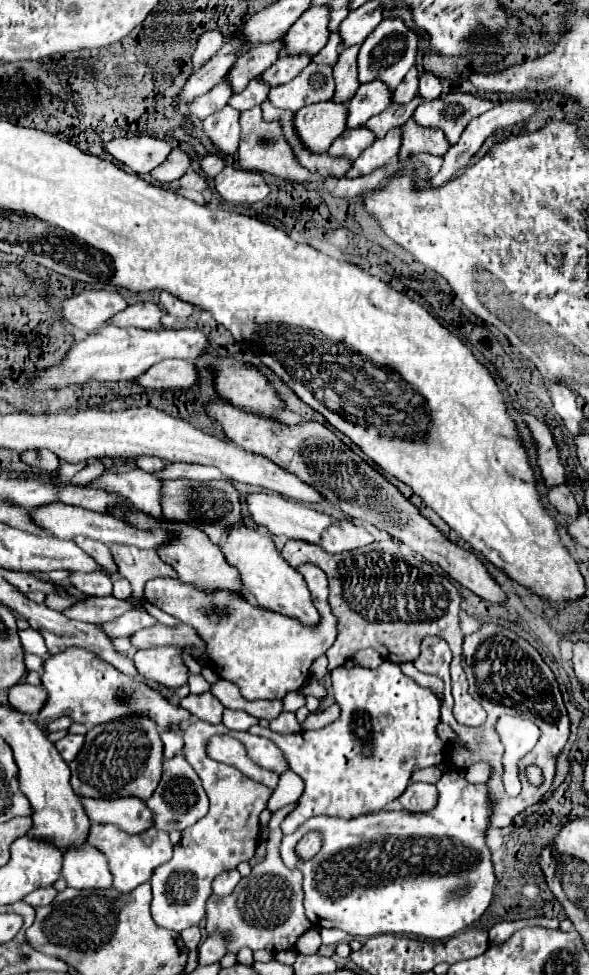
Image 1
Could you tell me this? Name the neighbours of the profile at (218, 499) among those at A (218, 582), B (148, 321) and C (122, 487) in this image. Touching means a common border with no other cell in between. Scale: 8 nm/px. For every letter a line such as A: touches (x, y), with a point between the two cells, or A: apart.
A: touches (192, 526)
B: apart
C: touches (159, 499)

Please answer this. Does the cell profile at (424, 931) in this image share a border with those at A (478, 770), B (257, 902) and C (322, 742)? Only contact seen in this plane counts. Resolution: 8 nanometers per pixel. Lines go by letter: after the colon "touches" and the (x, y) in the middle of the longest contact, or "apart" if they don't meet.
A: touches (471, 782)
B: touches (301, 878)
C: touches (331, 816)

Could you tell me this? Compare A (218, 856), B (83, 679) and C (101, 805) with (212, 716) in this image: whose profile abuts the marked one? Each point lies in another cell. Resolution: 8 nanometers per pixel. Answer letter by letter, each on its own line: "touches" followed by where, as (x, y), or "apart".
A: touches (206, 721)
B: touches (185, 707)
C: apart

